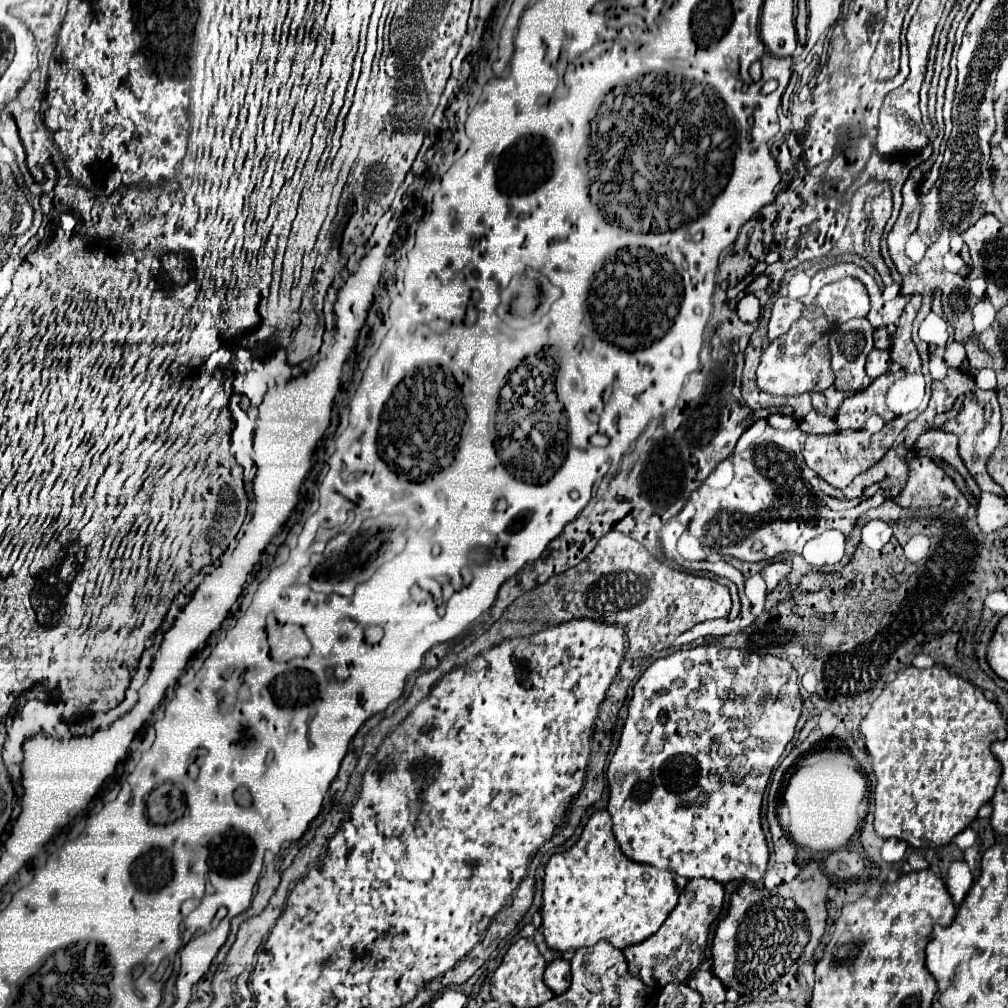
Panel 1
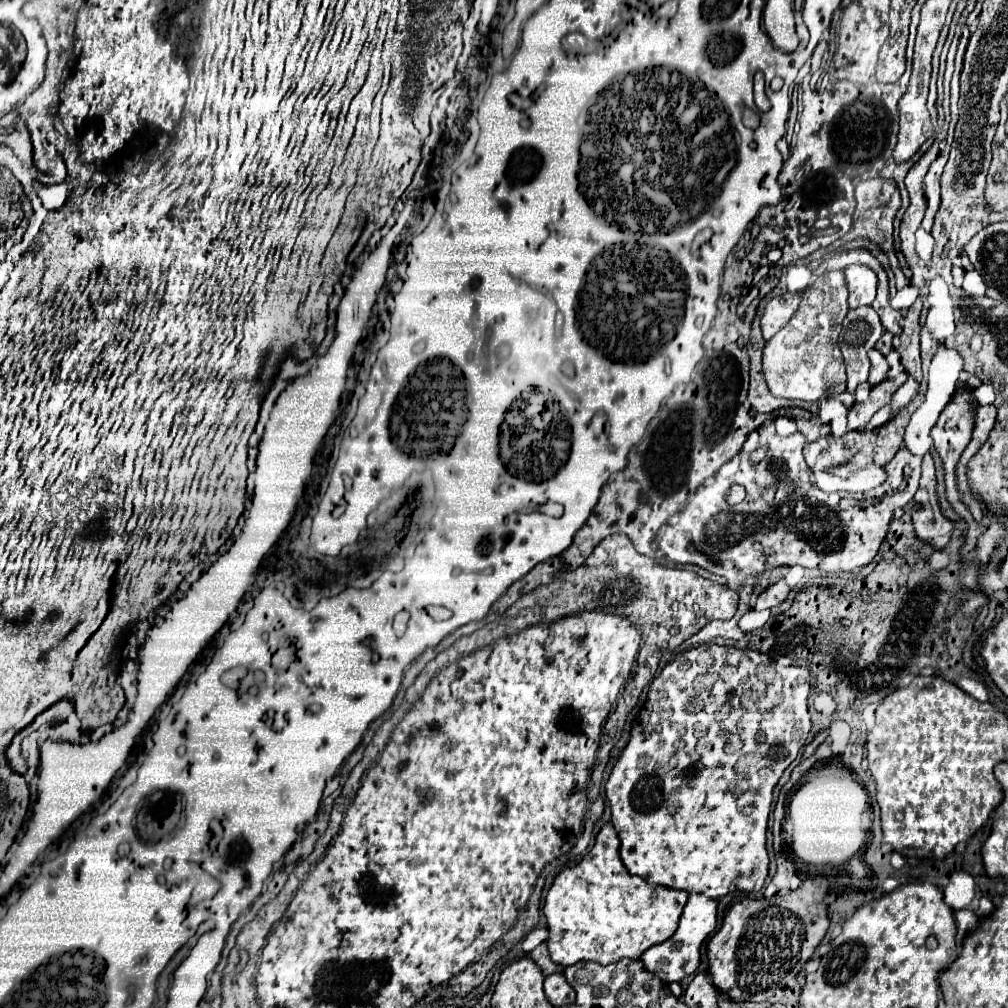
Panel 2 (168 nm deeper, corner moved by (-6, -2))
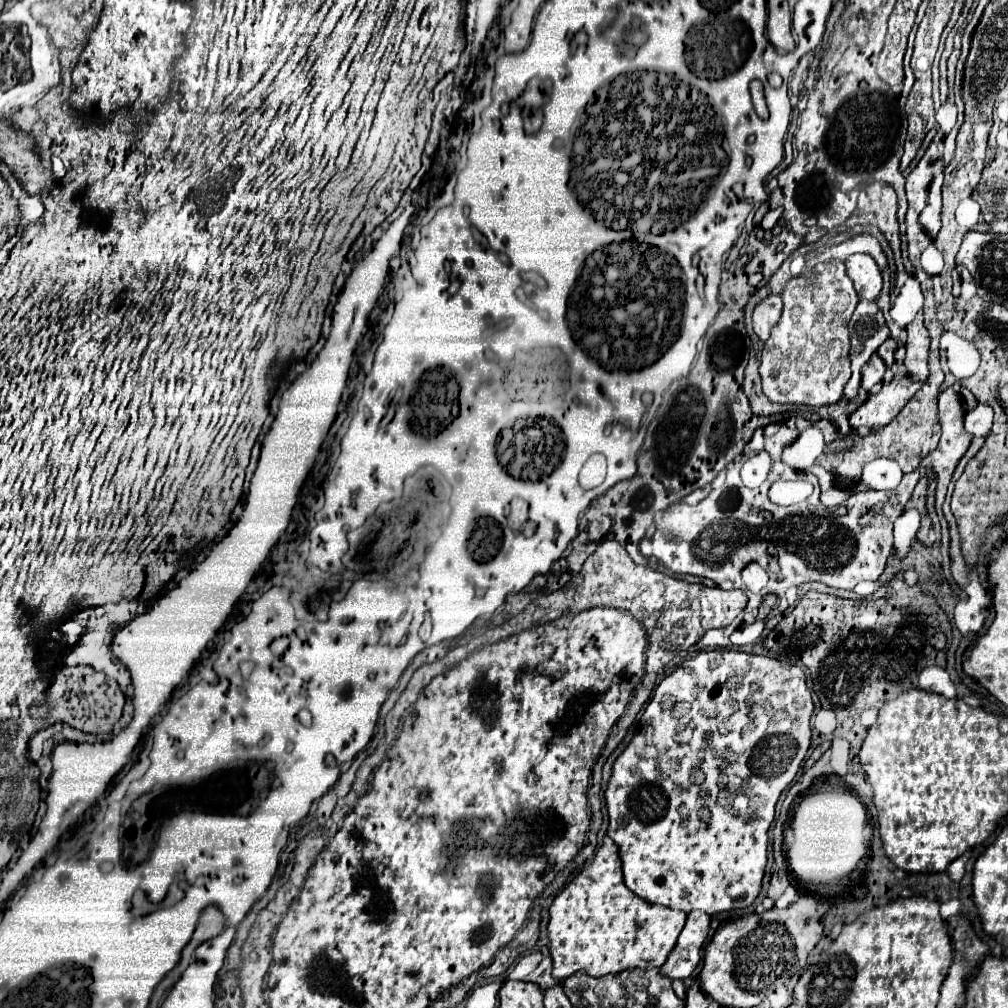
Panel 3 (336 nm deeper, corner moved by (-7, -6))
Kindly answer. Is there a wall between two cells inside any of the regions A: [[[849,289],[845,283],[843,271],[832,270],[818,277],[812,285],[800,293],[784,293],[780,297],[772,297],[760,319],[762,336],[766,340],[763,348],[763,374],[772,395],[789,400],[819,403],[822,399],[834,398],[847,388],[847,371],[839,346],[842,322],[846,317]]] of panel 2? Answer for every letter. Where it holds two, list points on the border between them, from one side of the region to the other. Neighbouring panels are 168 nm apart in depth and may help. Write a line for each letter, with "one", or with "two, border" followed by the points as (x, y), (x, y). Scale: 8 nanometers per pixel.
A: two, border (800, 301), (794, 314), (782, 328), (766, 340)

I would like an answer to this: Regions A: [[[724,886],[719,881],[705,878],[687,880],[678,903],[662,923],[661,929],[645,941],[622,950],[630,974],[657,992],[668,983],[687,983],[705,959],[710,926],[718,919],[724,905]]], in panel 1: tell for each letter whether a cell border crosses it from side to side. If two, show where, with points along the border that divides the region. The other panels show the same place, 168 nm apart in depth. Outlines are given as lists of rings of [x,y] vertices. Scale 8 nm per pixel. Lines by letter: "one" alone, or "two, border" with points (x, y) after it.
A: one

